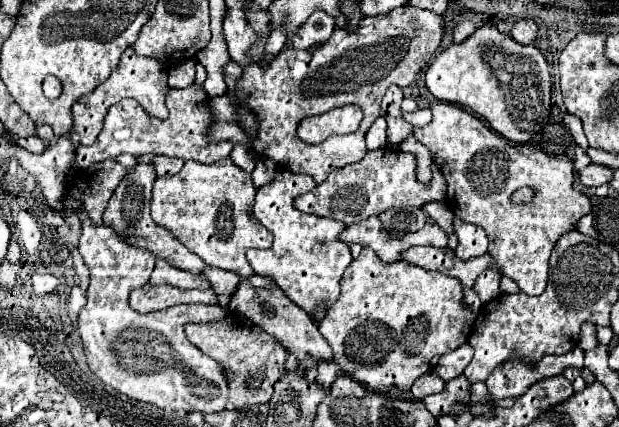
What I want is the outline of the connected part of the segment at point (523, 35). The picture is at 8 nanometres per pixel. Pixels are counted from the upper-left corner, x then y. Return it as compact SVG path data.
M532 19L516 21L514 27L510 29L510 37L520 45L530 45L536 39L536 33L538 33L538 25Z

